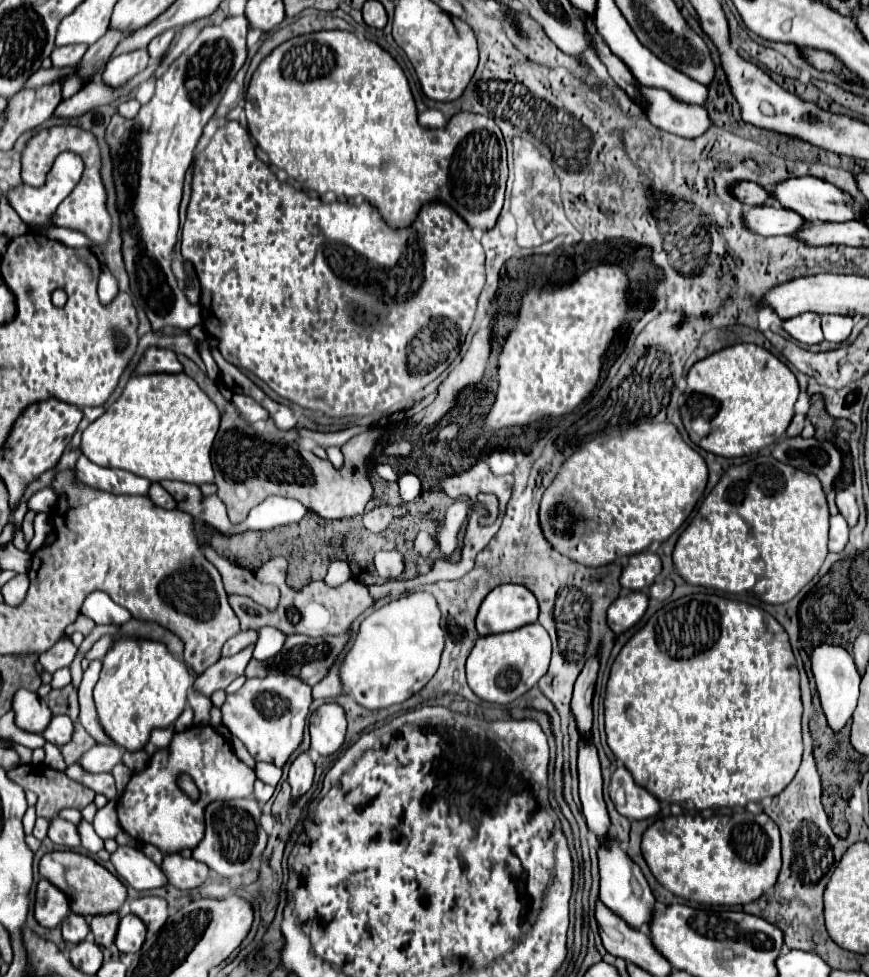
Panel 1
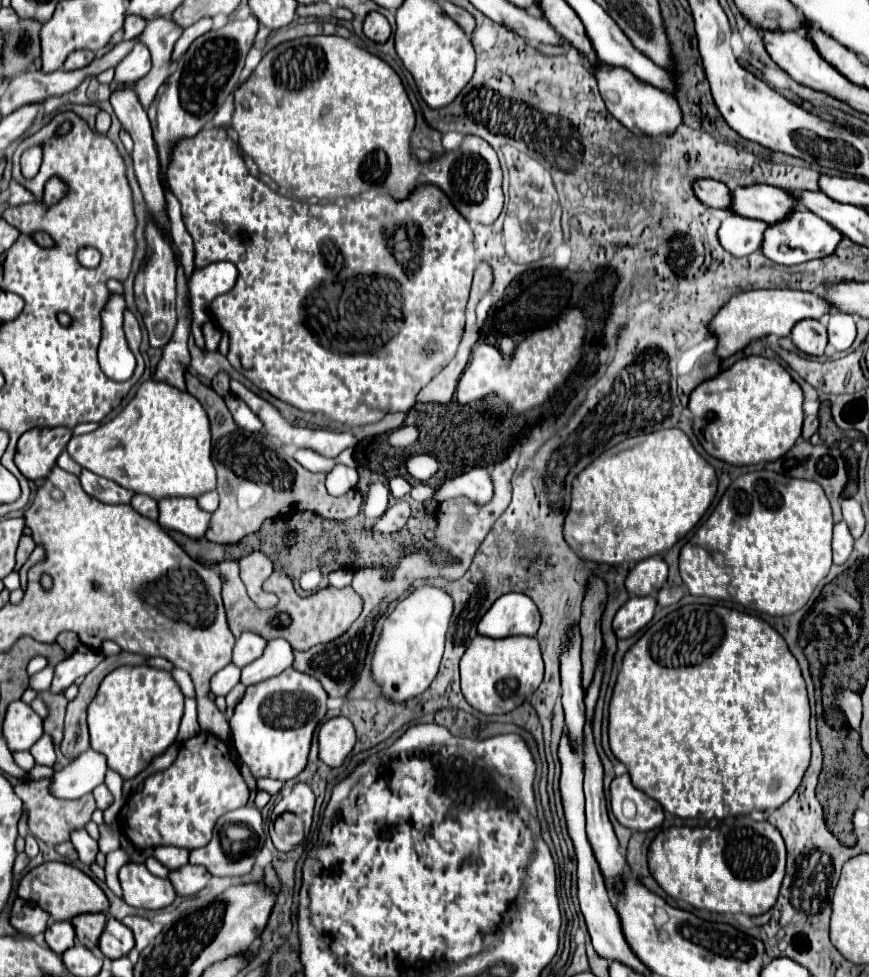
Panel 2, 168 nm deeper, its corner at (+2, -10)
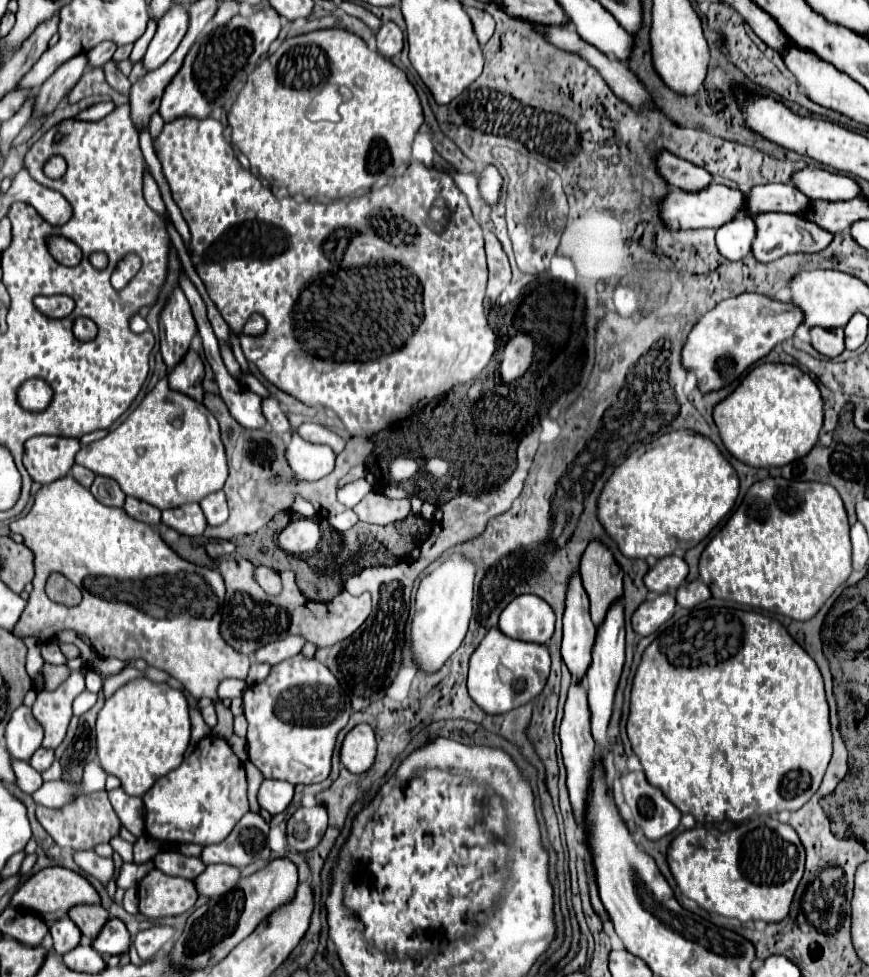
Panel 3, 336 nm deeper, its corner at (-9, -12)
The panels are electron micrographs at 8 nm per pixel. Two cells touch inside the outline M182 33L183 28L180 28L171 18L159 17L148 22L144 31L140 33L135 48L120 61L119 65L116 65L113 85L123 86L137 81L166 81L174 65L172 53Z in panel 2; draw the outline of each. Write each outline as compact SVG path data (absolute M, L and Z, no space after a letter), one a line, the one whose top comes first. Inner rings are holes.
M159 17L146 24L140 33L138 43L146 45L151 53L152 67L148 74L138 81L166 81L174 65L172 53L178 38L182 36L180 28L171 18Z
M137 43L132 52L128 53L119 65L116 65L113 85L134 84L138 79L148 74L151 67L151 53L148 47Z

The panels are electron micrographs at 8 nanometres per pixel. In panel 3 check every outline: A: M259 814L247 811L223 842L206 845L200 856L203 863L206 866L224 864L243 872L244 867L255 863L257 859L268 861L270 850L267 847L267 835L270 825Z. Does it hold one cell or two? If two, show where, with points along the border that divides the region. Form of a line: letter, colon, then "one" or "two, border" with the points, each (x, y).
A: one

